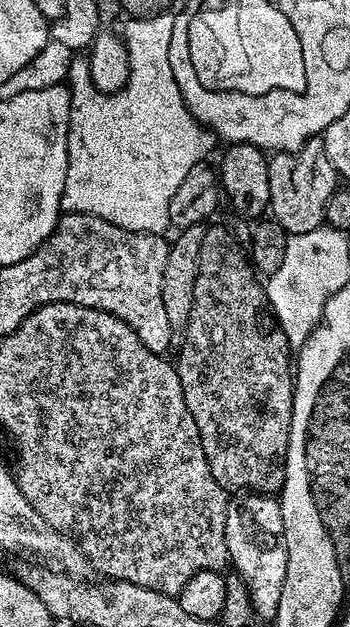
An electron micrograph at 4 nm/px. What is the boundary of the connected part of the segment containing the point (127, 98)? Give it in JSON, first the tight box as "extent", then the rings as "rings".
{"extent":[62,17,205,234],"rings":[[[130,17],[125,21],[121,34],[129,52],[129,80],[117,93],[100,94],[91,85],[86,57],[75,56],[70,64],[69,168],[62,209],[69,214],[97,216],[133,232],[163,234],[171,226],[169,200],[173,200],[173,192],[189,168],[204,161],[205,130],[189,112],[170,67],[172,20],[158,17],[139,22]]]}

